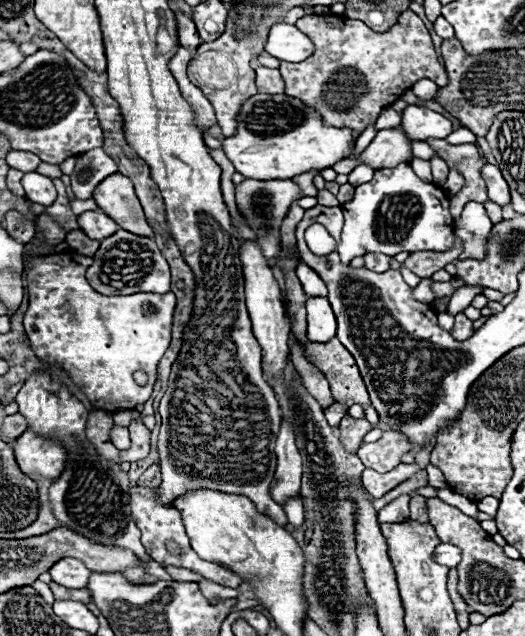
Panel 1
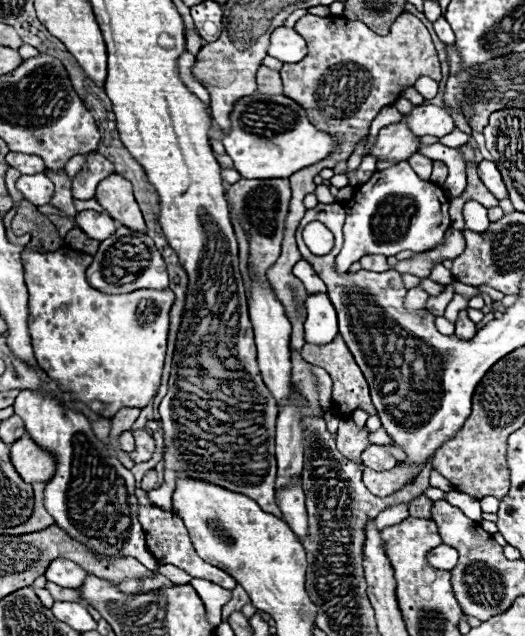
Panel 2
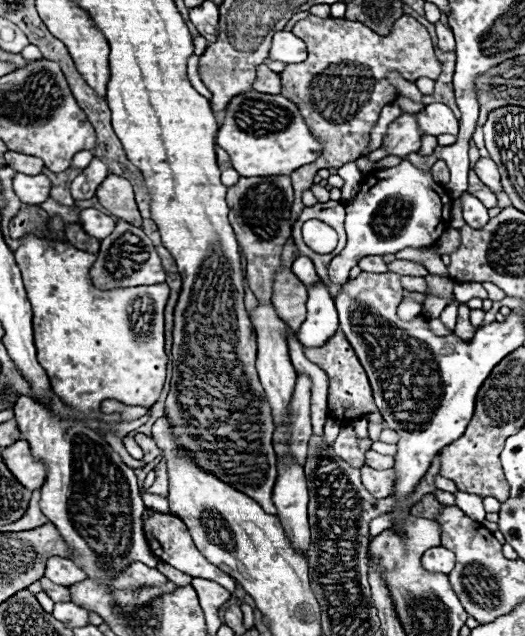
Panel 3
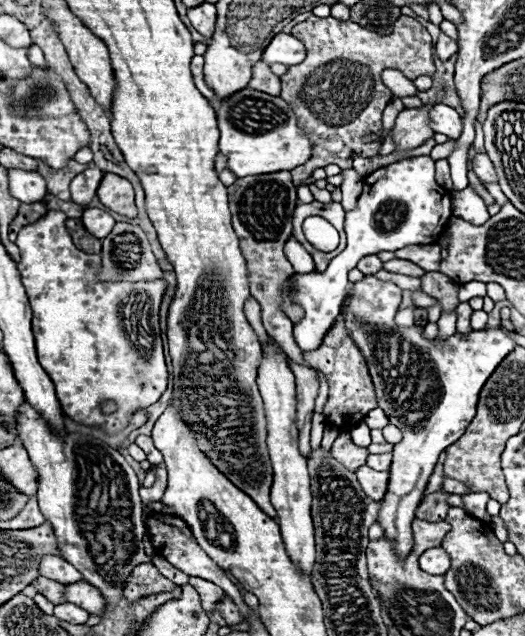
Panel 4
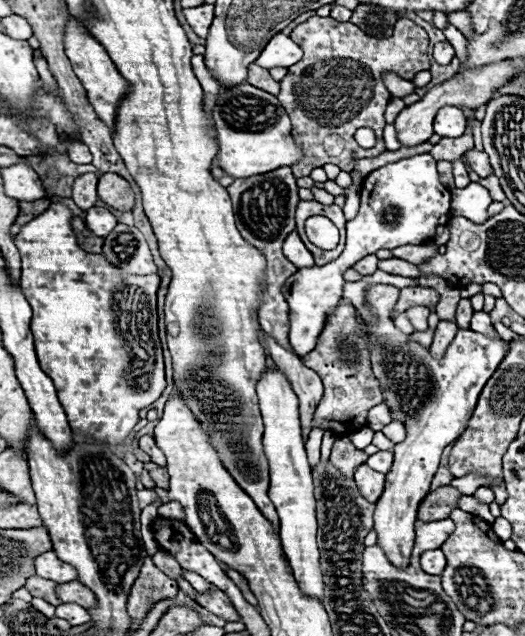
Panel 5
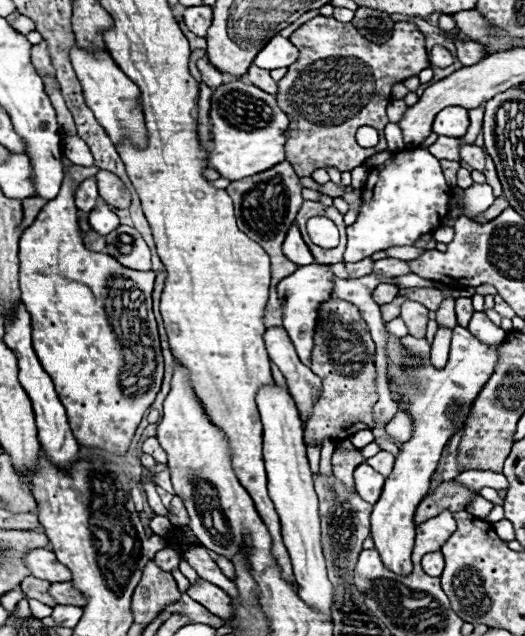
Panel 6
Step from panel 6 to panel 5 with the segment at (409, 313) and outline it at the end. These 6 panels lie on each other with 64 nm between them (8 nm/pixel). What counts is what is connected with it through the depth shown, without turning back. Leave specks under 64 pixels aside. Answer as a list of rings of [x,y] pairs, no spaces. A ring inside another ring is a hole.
[[[410,306],[406,312],[404,312],[410,320],[410,324],[414,326],[414,332],[424,332],[428,326],[426,326],[426,320],[428,320],[428,314],[430,310],[426,306]]]

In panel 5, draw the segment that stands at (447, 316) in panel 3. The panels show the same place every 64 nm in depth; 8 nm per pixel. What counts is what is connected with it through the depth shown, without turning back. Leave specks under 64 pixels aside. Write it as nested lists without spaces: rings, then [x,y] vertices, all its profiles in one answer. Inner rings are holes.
[[[438,322],[438,328],[434,332],[434,342],[430,346],[430,352],[434,354],[436,360],[444,358],[444,352],[450,346],[456,330],[458,330],[458,326],[454,322]]]

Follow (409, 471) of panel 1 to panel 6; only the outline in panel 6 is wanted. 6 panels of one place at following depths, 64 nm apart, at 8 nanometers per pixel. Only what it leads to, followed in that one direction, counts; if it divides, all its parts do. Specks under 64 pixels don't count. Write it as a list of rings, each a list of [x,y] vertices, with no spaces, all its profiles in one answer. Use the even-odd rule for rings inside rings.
[[[362,464],[358,466],[358,470],[354,470],[354,480],[356,480],[356,492],[362,496],[362,500],[374,504],[382,494],[386,478],[376,470],[372,470],[368,464]]]

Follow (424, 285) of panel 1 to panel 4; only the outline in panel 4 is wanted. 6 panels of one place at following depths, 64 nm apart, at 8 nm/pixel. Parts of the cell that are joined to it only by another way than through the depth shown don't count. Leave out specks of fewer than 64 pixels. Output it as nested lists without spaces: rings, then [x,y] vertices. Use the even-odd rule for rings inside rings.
[[[416,306],[398,310],[398,314],[396,314],[396,322],[398,322],[398,326],[402,326],[402,328],[410,328],[410,326],[414,326],[414,314],[412,314],[414,308],[416,308]]]

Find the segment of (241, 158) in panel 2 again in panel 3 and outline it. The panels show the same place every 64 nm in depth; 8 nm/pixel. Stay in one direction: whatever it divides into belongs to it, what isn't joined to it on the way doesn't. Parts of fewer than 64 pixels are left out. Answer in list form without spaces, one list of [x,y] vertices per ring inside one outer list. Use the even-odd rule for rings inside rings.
[[[250,90],[228,102],[224,122],[218,130],[218,146],[230,154],[234,170],[244,176],[278,176],[314,162],[322,146],[312,138],[296,104],[280,94],[262,94]]]

